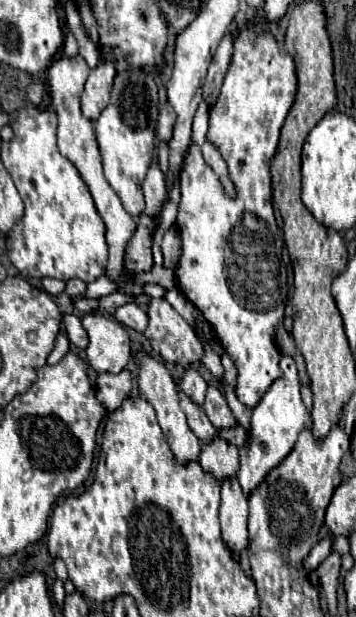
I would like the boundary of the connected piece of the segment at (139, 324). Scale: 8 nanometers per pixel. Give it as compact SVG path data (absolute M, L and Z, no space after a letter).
M126 303L126 305L118 307L114 313L114 319L140 333L148 327L148 315L138 303Z

